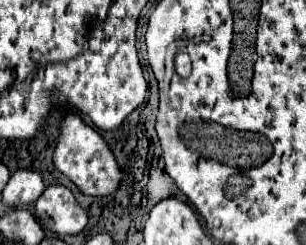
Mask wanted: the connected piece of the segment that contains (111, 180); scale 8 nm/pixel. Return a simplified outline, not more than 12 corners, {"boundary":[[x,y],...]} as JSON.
{"boundary":[[78,115],[60,121],[54,167],[84,195],[108,197],[122,171]]}

